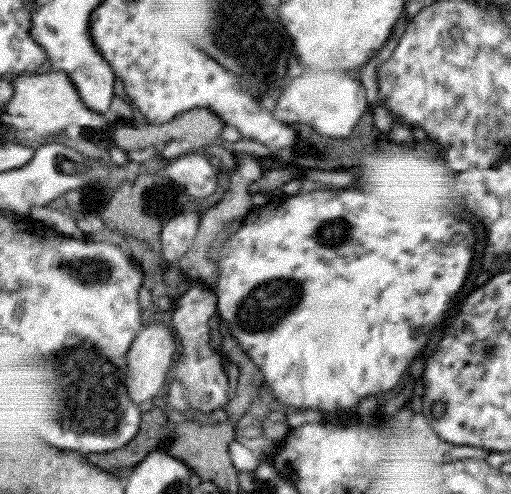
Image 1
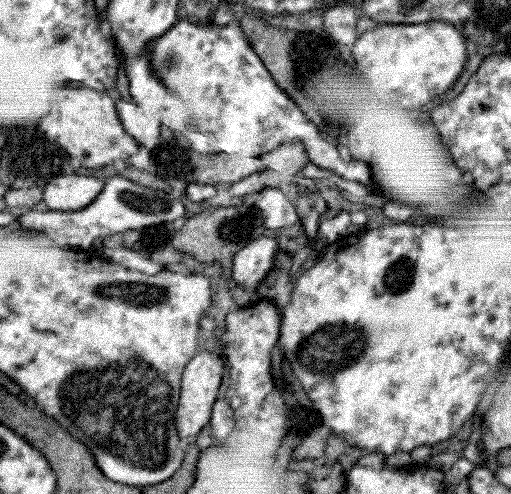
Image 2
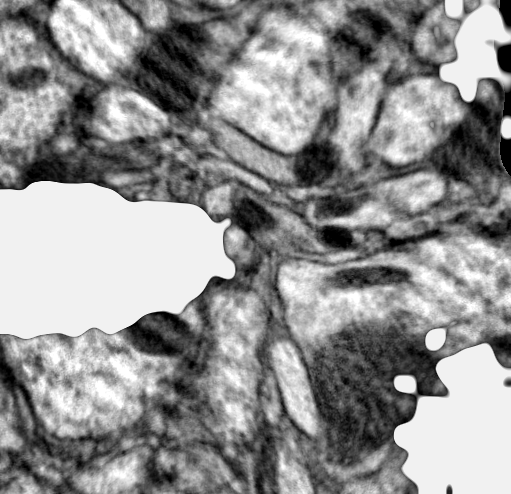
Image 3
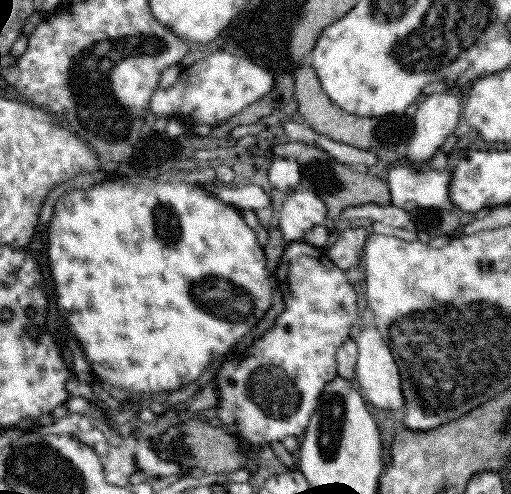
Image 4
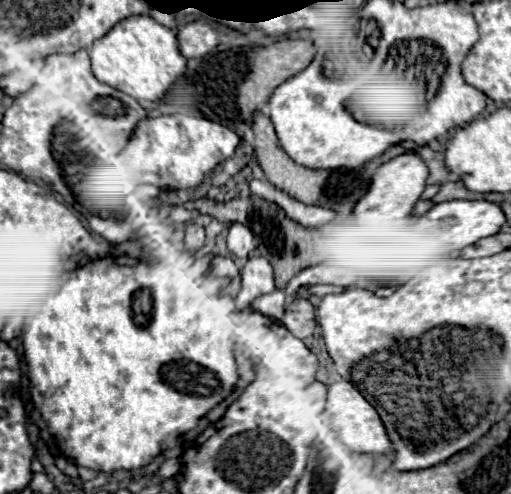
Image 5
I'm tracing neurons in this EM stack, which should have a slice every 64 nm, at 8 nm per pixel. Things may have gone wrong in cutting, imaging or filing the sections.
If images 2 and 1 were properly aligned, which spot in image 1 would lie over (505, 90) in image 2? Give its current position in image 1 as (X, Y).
(445, 30)

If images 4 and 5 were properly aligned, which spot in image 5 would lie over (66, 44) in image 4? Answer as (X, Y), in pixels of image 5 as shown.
(45, 118)

